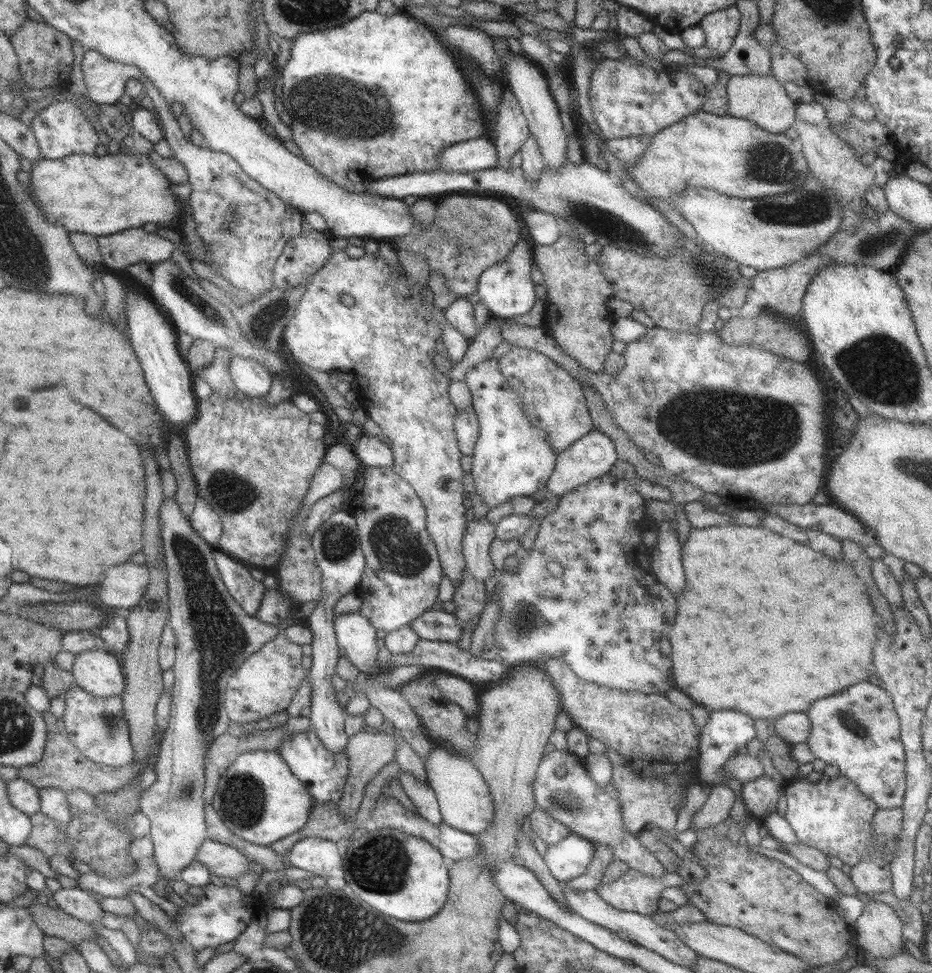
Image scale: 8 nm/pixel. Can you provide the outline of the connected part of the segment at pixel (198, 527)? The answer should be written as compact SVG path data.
M197 496L194 502L193 510L189 516L191 528L197 532L200 538L217 548L218 539L222 532L221 520L219 516L208 507L203 498Z

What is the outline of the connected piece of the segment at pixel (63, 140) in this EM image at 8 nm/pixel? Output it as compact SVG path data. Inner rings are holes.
M67 100L51 103L37 111L31 119L30 128L39 147L39 157L43 159L57 160L79 153L93 155L95 146L100 144L95 128L87 121L83 111L75 103Z

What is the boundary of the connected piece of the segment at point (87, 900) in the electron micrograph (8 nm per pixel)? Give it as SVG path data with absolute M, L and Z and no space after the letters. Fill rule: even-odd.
M63 888L52 893L59 909L71 918L91 924L101 924L101 907L92 896L79 888Z

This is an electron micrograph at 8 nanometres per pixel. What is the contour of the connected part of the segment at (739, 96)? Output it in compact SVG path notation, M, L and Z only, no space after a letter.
M743 74L741 76L729 75L726 82L727 113L755 122L759 128L771 134L784 133L787 128L793 126L794 112L797 104L785 94L783 83L771 76L757 76L757 74Z

